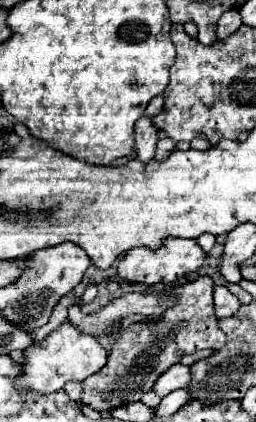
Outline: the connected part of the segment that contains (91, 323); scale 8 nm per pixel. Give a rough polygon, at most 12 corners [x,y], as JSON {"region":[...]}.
{"region":[[124,293],[100,311],[68,307],[68,321],[92,337],[132,313],[162,315],[170,299]]}

